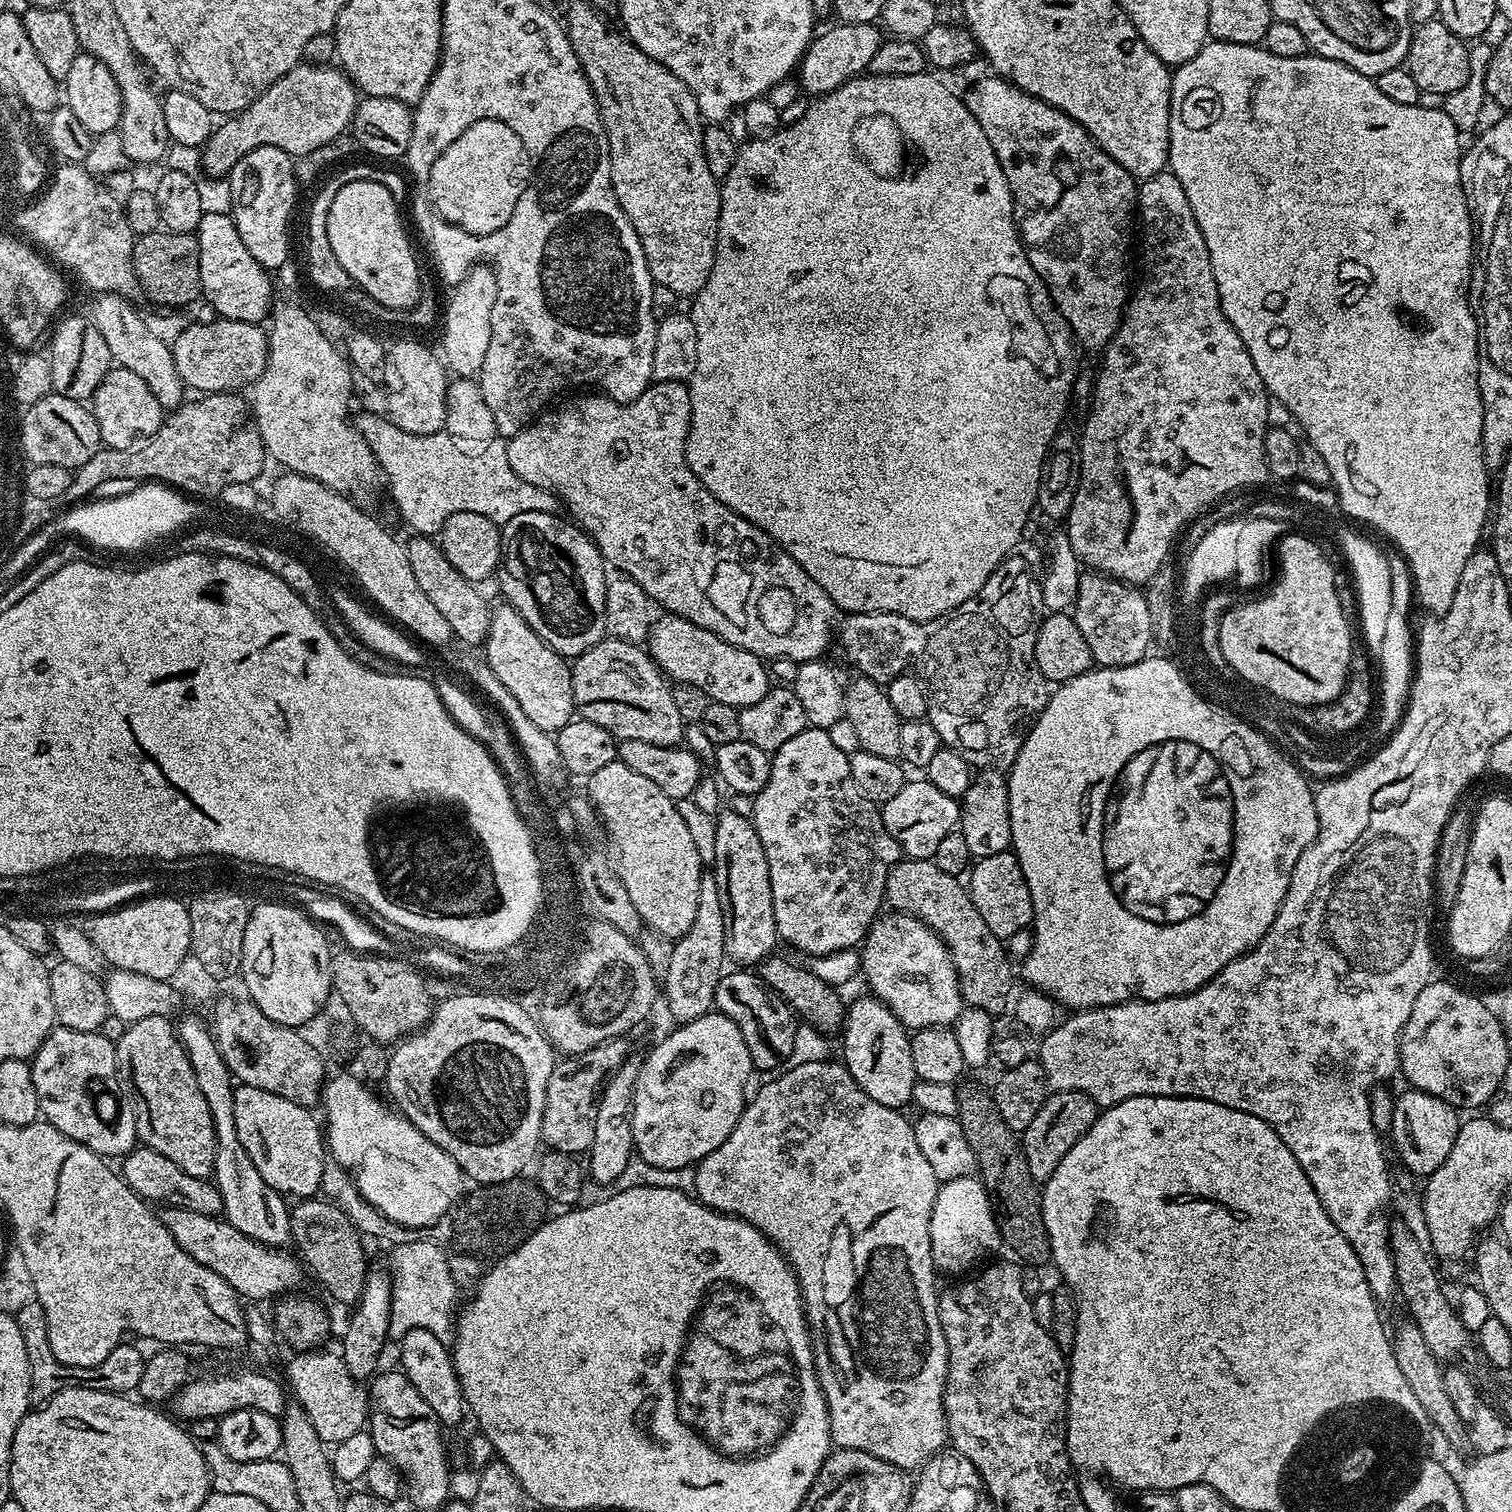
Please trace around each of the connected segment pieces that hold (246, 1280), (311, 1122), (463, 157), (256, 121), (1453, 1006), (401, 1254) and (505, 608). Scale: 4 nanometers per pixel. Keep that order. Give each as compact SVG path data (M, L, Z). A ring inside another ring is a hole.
M171 1206L165 1207L159 1217L166 1230L174 1234L174 1242L178 1242L178 1246L182 1246L182 1250L186 1250L194 1262L202 1262L206 1270L214 1270L214 1274L221 1276L236 1291L237 1297L245 1301L276 1295L280 1298L295 1293L292 1291L300 1284L302 1264L291 1251L288 1253L284 1252L288 1250L260 1244L254 1238L242 1234L242 1230L234 1230L227 1219Z
M237 1083L234 1094L234 1126L238 1126L238 1139L246 1146L246 1154L258 1166L258 1174L274 1190L288 1198L312 1198L324 1184L326 1171L326 1136L322 1124L312 1117L307 1108L290 1102L270 1090L258 1090L258 1086Z
M483 119L467 127L434 162L427 196L437 213L465 235L491 237L510 220L530 180L531 165L518 134L496 119Z
M301 62L290 69L278 82L274 82L250 106L242 111L229 115L225 124L215 125L212 137L202 146L199 167L207 177L227 177L232 168L250 150L258 150L258 146L274 146L278 150L286 150L293 158L310 154L320 146L349 131L352 115L358 107L358 89L339 67L326 64L310 64Z
M1436 978L1414 998L1414 1010L1400 1035L1399 1071L1417 1092L1440 1096L1457 1110L1480 1110L1501 1091L1500 1083L1508 1072L1507 1039L1493 1009Z
M425 1238L397 1244L391 1252L388 1265L392 1280L389 1339L399 1342L414 1329L429 1330L436 1337L447 1339L454 1330L458 1290L445 1252Z
M500 602L492 608L492 626L482 652L499 681L514 694L535 726L554 734L574 719L577 706L569 661L538 638L514 606Z

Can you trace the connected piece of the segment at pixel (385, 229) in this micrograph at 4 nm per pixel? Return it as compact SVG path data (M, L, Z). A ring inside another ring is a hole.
M372 181L350 182L334 194L334 202L328 211L328 237L330 250L334 250L357 289L384 307L412 309L420 297L422 272L404 233L399 210L386 186Z

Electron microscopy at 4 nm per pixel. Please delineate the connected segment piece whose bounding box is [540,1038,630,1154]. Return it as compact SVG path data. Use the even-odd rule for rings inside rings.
M617 1038L586 1050L578 1057L564 1058L553 1070L553 1078L544 1103L540 1138L545 1149L569 1154L587 1153L594 1142L597 1101L610 1073L629 1059L627 1039Z

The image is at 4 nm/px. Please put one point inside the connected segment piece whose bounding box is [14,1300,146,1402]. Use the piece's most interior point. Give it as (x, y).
(121, 1372)

